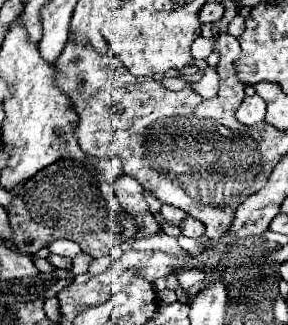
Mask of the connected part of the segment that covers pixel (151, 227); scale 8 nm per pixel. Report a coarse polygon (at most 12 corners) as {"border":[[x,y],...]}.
{"border":[[123,175],[113,183],[121,207],[135,217],[135,239],[159,231],[143,201],[143,187]]}

